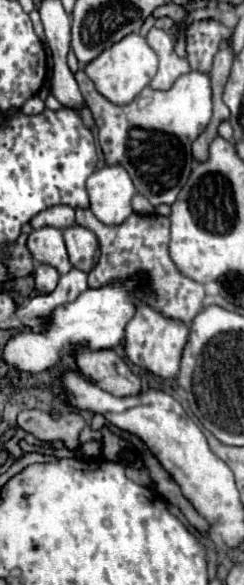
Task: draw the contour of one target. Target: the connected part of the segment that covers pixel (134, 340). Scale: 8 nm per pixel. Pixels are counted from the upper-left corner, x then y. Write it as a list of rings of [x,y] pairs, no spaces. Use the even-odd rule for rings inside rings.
[[[140,302],[136,308],[136,316],[126,326],[126,354],[134,364],[138,364],[162,378],[174,378],[180,368],[182,348],[186,346],[188,332],[190,332],[190,328],[182,320],[166,318],[164,314],[160,314],[146,302]]]

